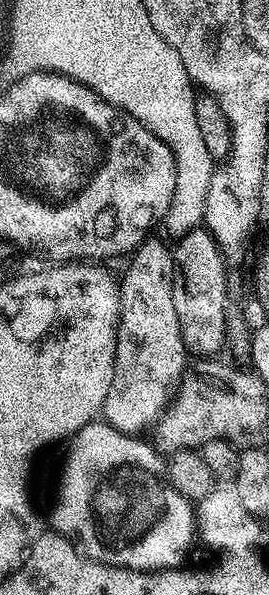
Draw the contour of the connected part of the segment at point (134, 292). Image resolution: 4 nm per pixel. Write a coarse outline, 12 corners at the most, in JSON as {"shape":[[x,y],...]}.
{"shape":[[146,238],[119,280],[103,409],[130,434],[165,416],[185,372],[173,249]]}

